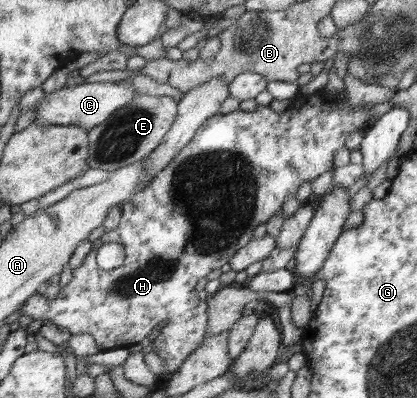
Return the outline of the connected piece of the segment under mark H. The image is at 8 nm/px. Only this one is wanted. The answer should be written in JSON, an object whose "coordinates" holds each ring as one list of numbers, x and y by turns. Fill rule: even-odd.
{"coordinates":[[316,91,313,95,302,95,298,94,293,100,292,105,289,107,285,112,283,113,276,113,276,111,273,111,270,106,263,107,260,106,256,111,252,111,252,113,247,113,246,111,236,111,227,115,216,115,214,118,211,118,209,122,206,122,204,125,200,127,200,129,197,130,197,135,190,141,189,145,185,147,185,149,182,149,181,153,178,153,177,157,174,157,173,161,169,163,169,165,165,168,165,170,162,170,159,174,156,174,151,183,142,191,138,192,136,196,134,196,130,201,124,203,124,206,121,209,121,217,120,222,118,223,118,227,114,229,107,230,101,237,94,240,94,242,90,243,91,250,87,254,86,258,82,261,82,264,80,267,76,267,76,269,72,270,73,276,72,280,63,288,60,288,58,291,58,296,50,303,50,299,48,297,44,296,43,294,34,294,34,297,30,298,28,302,26,302,26,306,20,307,19,311,21,312,22,316,26,316,27,318,31,318,33,320,42,320,44,321,50,321,50,323,53,323,54,325,58,327,62,327,63,329,66,329,68,333,71,333,71,335,84,335,84,333,88,333,88,335,92,335,94,337,96,343,98,343,98,347,100,347,100,350,108,350,108,349,115,349,115,348,128,348,128,345,134,345,136,343,140,343,144,339,144,337,148,337,150,333,152,333,152,329,158,325,158,323,162,323,162,321,168,321,168,325,166,327,162,328,162,331,160,331,159,335,152,341,154,344,154,347,152,347,152,351,154,353,157,353,160,355,160,357,164,358,164,362,166,362,166,373,176,373,178,369,184,363,186,362,186,359,188,359,189,355,193,353,194,350,198,349,198,346,202,345,202,342,206,341,206,321,209,321,209,315,206,315,206,301,198,299,196,297,196,293,194,293,194,285,198,283,198,279,200,277,206,277,212,269,220,269,222,265,226,265,226,263,229,263,230,258,234,257,234,254,237,253,238,250,242,249,242,247,248,245,250,241,252,241,253,238,253,229,256,229,261,224,265,224,269,221,270,218,275,217,278,215,278,213,281,213,282,208,284,207,284,200,288,198,288,196,294,196,296,195,296,191,298,190,298,187,300,185,303,185,306,181,312,181,316,179,316,177,319,177,322,175,322,173,325,173,326,171,329,171,330,169,334,169,334,154,336,154,336,150,344,147,344,141,346,141,346,135,350,135,350,133,354,133,364,125,364,121,366,121,366,115,364,115,364,111,362,111,362,107,371,107,371,106,350,106,347,103,347,100,344,98,342,100,338,99,332,99,328,97,328,95,324,94,324,91],[105,243,120,243,124,246,124,253,125,253,125,259,124,263,120,265,120,267,116,267,116,269,112,269,110,271,105,271,96,263,96,256,97,251,102,244]]}

